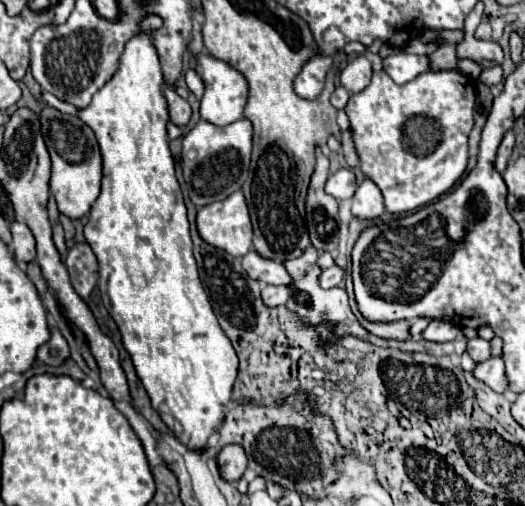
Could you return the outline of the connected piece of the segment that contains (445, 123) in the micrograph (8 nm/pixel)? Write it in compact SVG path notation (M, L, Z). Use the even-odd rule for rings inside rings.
M429 70L419 74L405 86L395 84L387 76L387 72L375 72L371 84L361 94L353 94L349 98L345 112L351 120L351 134L359 154L361 172L365 178L373 180L381 190L387 212L391 214L413 212L455 186L455 182L463 176L467 168L465 140L473 128L473 108L475 108L475 82L469 76L461 74L459 70L441 70L441 72Z

